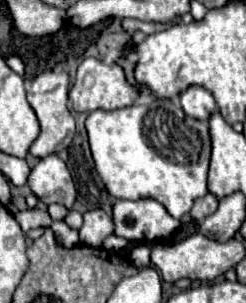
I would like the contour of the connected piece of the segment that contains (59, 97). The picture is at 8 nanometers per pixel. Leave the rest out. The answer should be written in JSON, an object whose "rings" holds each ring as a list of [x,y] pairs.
{"rings":[[[41,72],[31,82],[31,88],[27,90],[27,100],[31,108],[35,110],[39,122],[41,122],[41,134],[31,146],[31,154],[37,158],[55,154],[63,148],[67,148],[75,136],[75,120],[67,108],[67,94],[69,94],[69,74],[67,72]]]}

